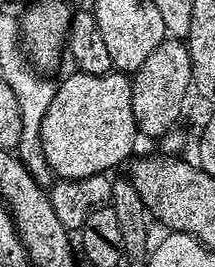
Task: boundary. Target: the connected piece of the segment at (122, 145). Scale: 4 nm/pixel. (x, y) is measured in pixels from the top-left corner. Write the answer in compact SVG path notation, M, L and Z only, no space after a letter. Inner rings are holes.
M70 72L62 83L55 85L55 96L40 124L39 134L44 158L58 178L80 180L84 176L106 174L113 166L125 163L135 153L134 138L139 137L132 116L130 78L122 72L100 76Z

